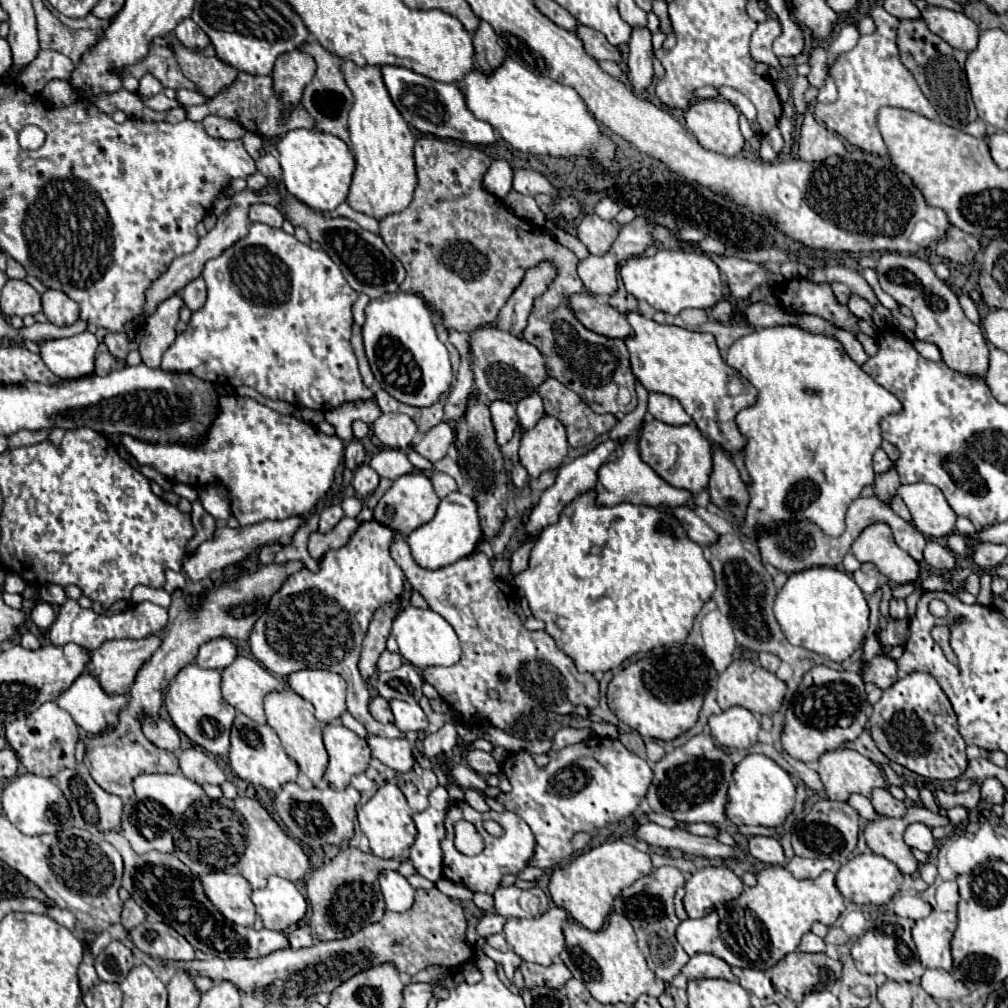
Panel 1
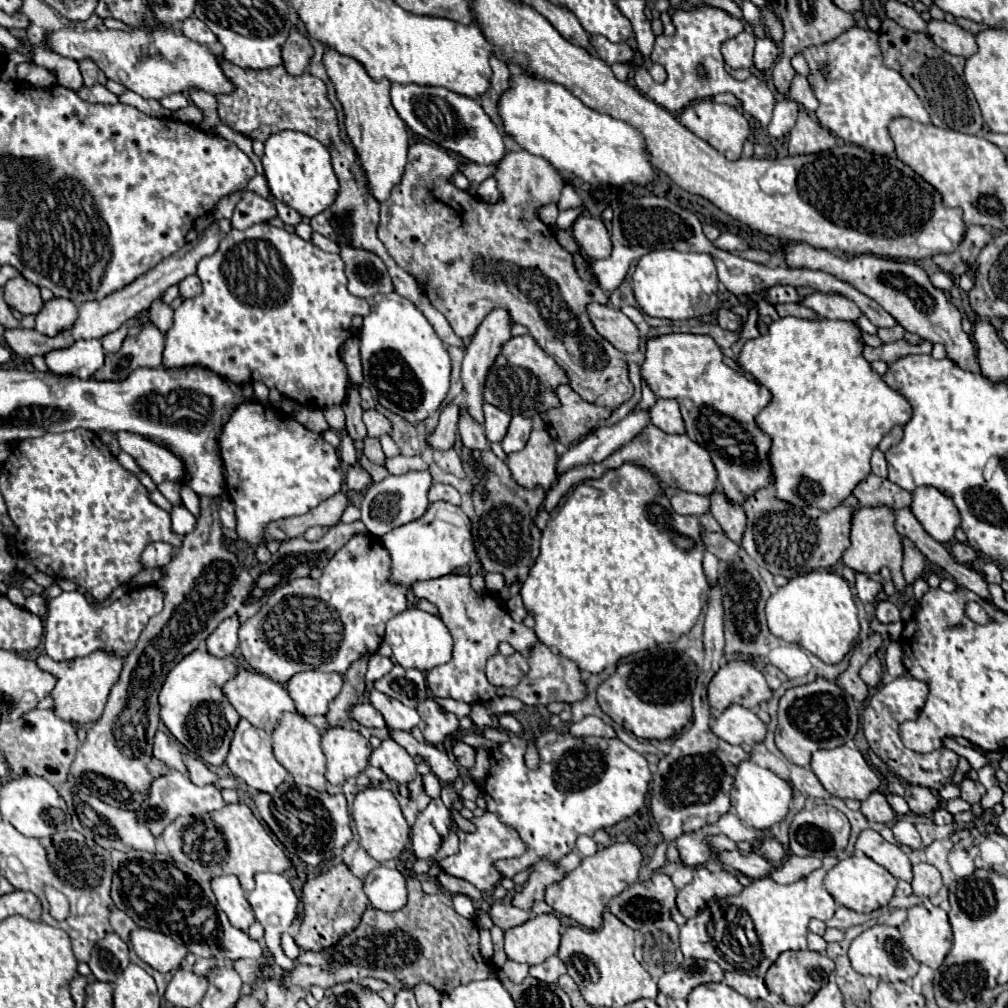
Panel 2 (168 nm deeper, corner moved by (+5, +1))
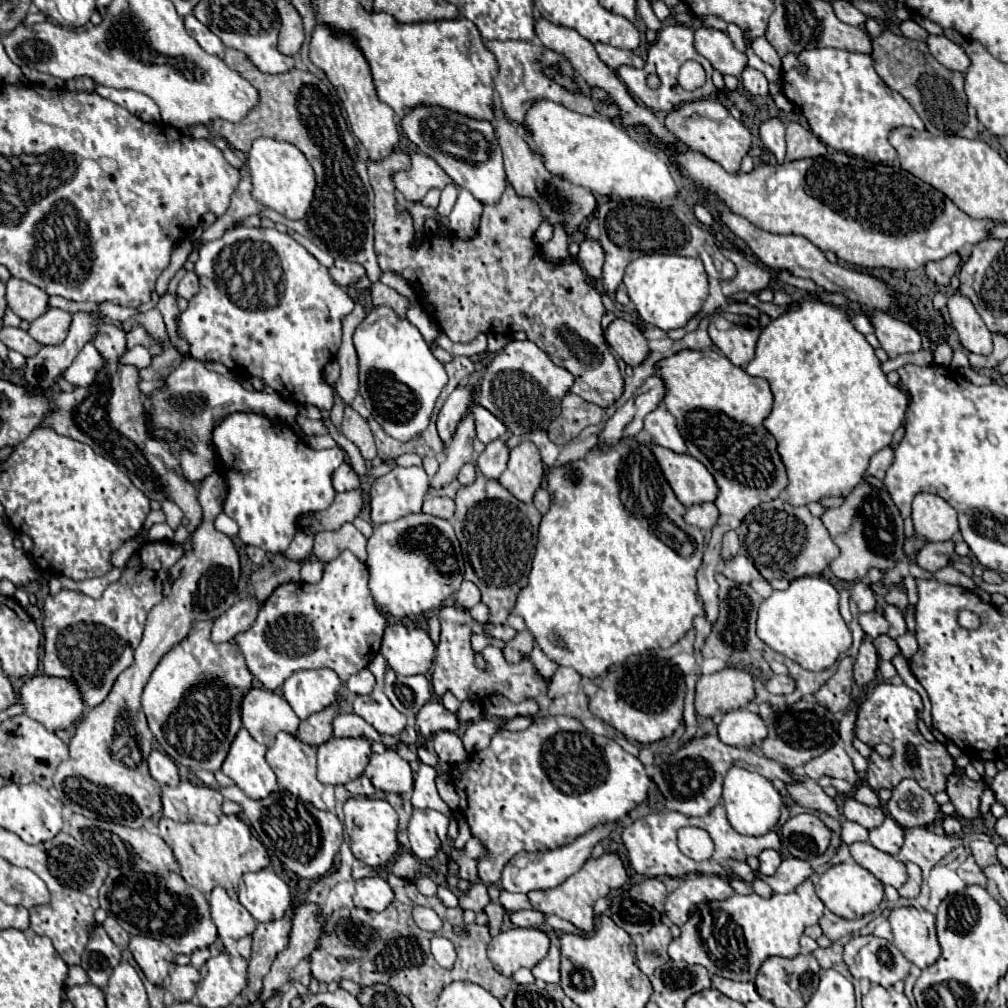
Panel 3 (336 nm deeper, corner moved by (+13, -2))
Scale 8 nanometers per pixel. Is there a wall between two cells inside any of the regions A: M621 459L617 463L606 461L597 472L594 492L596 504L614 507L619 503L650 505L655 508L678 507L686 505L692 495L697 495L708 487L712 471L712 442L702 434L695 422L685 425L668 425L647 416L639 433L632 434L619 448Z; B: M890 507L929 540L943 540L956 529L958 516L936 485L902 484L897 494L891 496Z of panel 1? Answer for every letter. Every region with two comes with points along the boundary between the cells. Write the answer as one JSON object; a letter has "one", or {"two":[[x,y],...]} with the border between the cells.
{"A":{"two":[[639,433],[637,436],[637,451],[640,458],[671,485],[685,488],[692,494]]},"B":{"two":[[897,494],[904,502],[912,521]]}}

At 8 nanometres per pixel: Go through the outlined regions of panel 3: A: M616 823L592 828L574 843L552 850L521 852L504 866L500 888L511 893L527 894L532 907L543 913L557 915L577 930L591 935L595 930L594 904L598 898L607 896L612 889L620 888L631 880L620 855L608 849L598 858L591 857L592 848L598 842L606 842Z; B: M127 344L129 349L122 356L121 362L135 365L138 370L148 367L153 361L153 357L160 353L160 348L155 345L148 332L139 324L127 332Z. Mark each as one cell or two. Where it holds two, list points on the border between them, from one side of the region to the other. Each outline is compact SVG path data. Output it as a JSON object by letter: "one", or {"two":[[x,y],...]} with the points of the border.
{"A":{"two":[[590,855],[578,870],[556,886],[530,890],[526,893]]},"B":{"two":[[129,348],[139,343],[149,351],[152,357]]}}

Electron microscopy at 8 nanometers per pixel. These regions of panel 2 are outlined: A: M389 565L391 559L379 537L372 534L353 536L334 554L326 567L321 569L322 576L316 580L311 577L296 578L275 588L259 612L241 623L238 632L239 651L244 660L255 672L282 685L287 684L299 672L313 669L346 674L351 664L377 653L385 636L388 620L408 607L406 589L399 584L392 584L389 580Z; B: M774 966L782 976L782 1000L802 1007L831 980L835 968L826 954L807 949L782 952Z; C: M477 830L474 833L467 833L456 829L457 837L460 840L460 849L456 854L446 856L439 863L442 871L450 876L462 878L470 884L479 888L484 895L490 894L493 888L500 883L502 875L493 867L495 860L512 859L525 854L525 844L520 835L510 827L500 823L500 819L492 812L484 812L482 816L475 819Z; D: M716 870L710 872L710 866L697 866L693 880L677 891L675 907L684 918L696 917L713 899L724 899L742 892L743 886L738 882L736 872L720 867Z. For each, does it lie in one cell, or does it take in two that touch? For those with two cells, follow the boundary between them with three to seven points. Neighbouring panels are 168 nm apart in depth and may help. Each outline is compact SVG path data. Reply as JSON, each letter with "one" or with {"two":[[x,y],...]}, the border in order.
{"A":"one","B":"one","C":"one","D":"one"}

